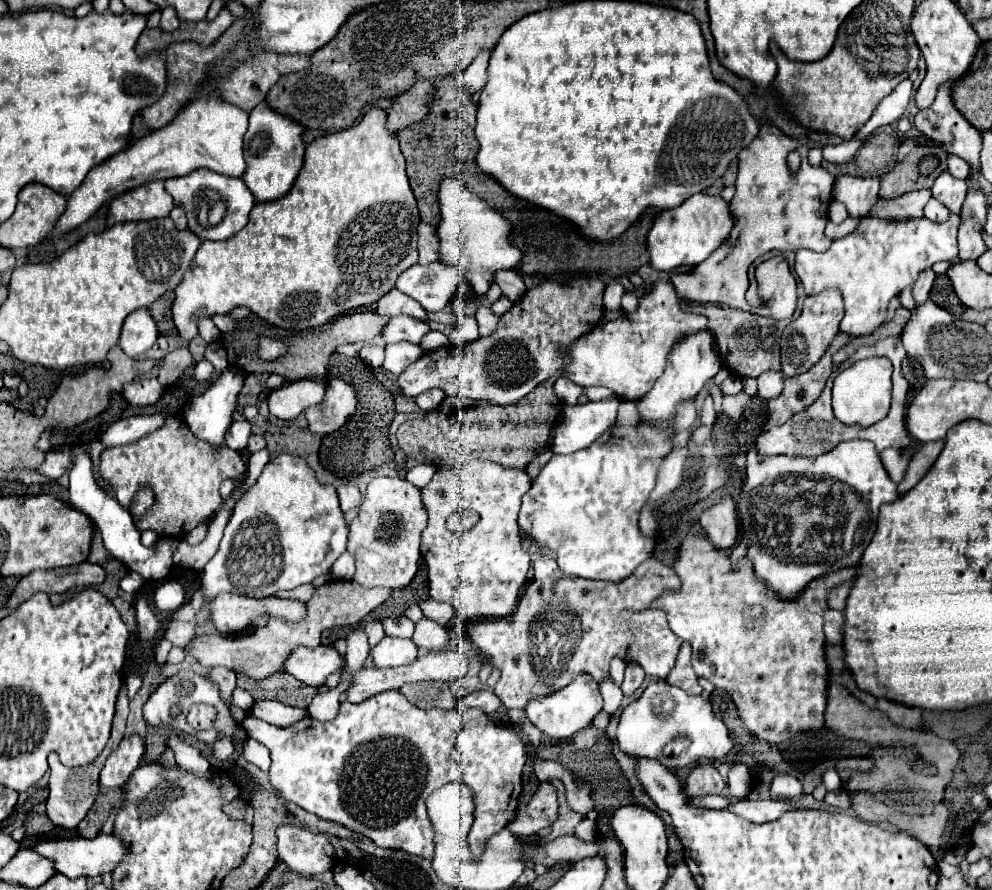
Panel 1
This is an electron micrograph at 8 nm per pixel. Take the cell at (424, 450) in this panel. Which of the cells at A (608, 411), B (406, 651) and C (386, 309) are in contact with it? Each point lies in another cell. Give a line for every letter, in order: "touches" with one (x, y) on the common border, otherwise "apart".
A: touches (554, 427)
B: apart
C: apart

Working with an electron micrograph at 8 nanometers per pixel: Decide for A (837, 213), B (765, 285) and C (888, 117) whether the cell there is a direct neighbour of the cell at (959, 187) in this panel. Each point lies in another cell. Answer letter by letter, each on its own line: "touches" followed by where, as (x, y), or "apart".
A: apart
B: apart
C: apart

